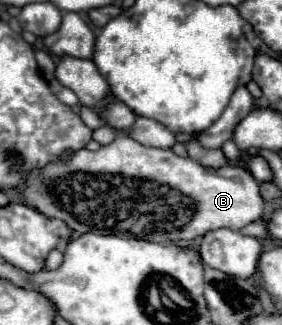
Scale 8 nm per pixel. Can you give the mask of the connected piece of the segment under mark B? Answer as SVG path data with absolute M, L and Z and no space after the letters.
M118 136L114 142L102 146L96 152L80 148L78 152L72 152L66 162L46 164L42 172L30 172L30 176L26 176L26 184L22 184L20 196L28 206L36 208L48 218L66 222L68 228L78 234L114 234L158 244L172 240L194 240L196 236L216 228L240 230L246 224L258 220L264 208L258 182L242 166L228 164L218 170L206 168L192 158L174 154L172 150L142 146L130 136Z

